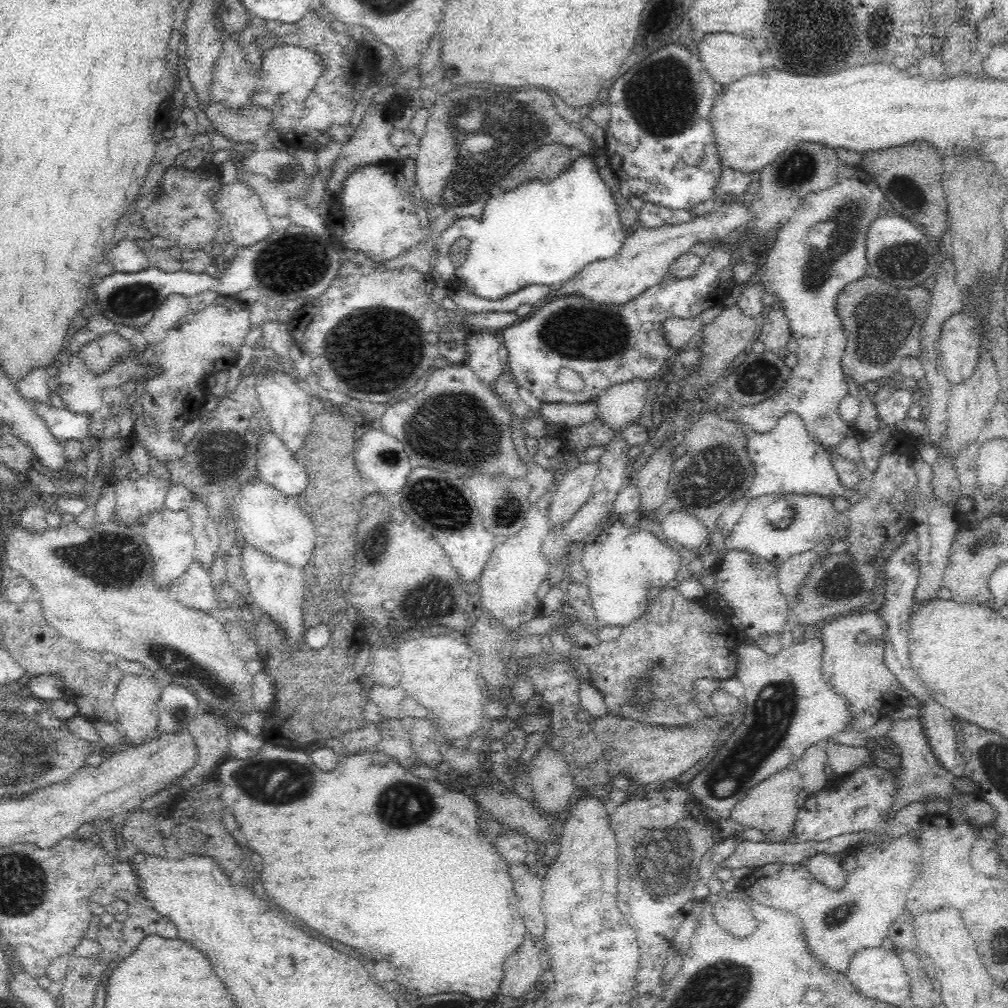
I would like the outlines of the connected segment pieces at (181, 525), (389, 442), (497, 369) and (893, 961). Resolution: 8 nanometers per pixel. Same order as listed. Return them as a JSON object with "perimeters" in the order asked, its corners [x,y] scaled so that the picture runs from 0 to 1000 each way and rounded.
{"perimeters":[[[[161,502],[157,507],[151,507],[142,517],[144,521],[143,536],[149,542],[149,550],[153,556],[153,579],[157,583],[167,583],[171,577],[187,565],[188,558],[193,554],[193,534],[190,532],[190,518],[184,506],[170,506]]],[[[365,427],[360,431],[352,444],[351,457],[355,468],[367,478],[371,478],[379,492],[391,492],[391,490],[397,492],[401,480],[411,465],[400,440],[380,427]]],[[[469,327],[465,334],[465,344],[462,362],[478,381],[490,383],[494,373],[503,369],[495,334],[489,327]]],[[[875,939],[859,940],[845,948],[841,958],[841,970],[855,988],[865,991],[877,998],[895,998],[904,990],[903,970],[897,961],[897,956],[889,944],[882,944]]]]}

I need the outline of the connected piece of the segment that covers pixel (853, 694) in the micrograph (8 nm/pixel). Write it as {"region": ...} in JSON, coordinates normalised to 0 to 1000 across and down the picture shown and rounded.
{"region":[[[863,607],[820,616],[814,624],[814,672],[829,688],[839,693],[844,708],[842,720],[851,726],[865,722],[871,714],[884,706],[879,694],[885,694],[885,688],[891,683],[889,672],[877,658],[877,636],[873,635],[878,625],[877,615]]]}

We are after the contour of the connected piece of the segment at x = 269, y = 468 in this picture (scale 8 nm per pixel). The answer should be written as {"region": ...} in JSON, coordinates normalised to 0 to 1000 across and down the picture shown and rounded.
{"region":[[[272,428],[264,429],[256,438],[255,449],[255,473],[260,479],[272,483],[278,489],[295,494],[306,483],[307,477],[304,466],[292,454],[292,450],[286,447],[285,442],[272,431]]]}

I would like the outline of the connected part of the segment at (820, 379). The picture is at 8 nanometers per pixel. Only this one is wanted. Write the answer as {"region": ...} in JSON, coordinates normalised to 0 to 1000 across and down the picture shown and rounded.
{"region":[[[832,162],[827,185],[804,191],[795,198],[782,220],[767,232],[759,263],[740,280],[728,284],[725,291],[714,301],[719,306],[731,302],[738,287],[753,282],[759,290],[768,292],[775,301],[774,305],[778,307],[785,329],[792,340],[791,361],[785,365],[778,385],[770,391],[770,394],[746,403],[736,403],[725,414],[726,418],[732,418],[738,426],[761,430],[778,412],[790,410],[798,418],[804,435],[821,444],[828,443],[835,435],[839,435],[844,430],[848,432],[851,428],[846,421],[839,420],[831,410],[831,401],[842,391],[834,360],[835,349],[839,345],[839,328],[829,309],[829,294],[843,280],[860,274],[859,230],[863,222],[876,212],[873,210],[873,200],[877,197],[873,186],[853,166]]]}

